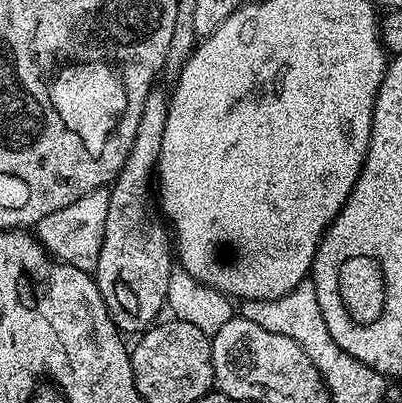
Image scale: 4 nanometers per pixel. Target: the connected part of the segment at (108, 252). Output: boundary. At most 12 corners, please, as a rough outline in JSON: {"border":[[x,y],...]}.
{"border":[[150,88],[109,189],[95,280],[122,334],[166,308],[165,229],[149,214],[167,93]]}

